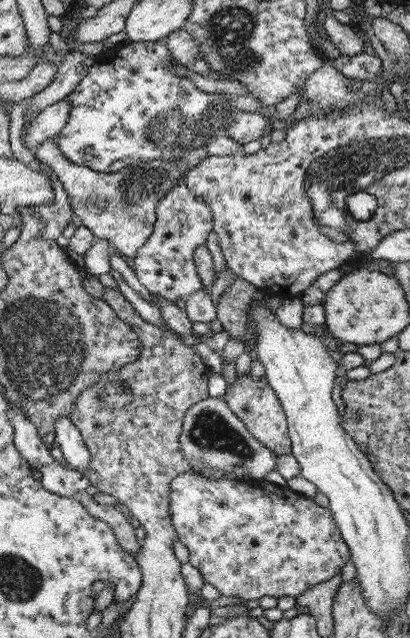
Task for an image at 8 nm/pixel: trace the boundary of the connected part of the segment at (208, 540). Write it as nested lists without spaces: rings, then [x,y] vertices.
[[[190,471],[178,475],[171,484],[170,493],[170,516],[173,518],[174,525],[177,527],[179,539],[185,544],[189,551],[189,562],[194,565],[203,576],[204,583],[210,583],[221,595],[233,596],[251,602],[254,599],[261,599],[264,595],[271,595],[271,597],[283,597],[284,595],[291,595],[297,597],[304,591],[311,589],[318,583],[331,579],[335,574],[339,574],[342,567],[350,560],[349,546],[342,538],[342,532],[335,525],[334,514],[328,508],[323,508],[315,504],[312,498],[307,498],[299,492],[292,491],[289,487],[279,486],[278,484],[271,484],[265,479],[256,480],[233,480],[230,477],[223,477],[221,479],[210,479],[206,473]]]

